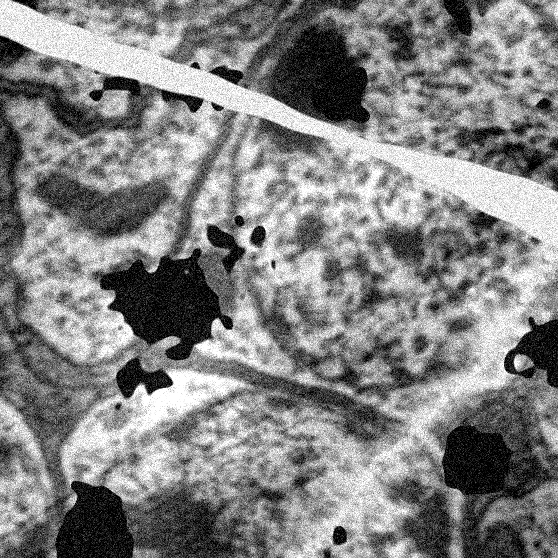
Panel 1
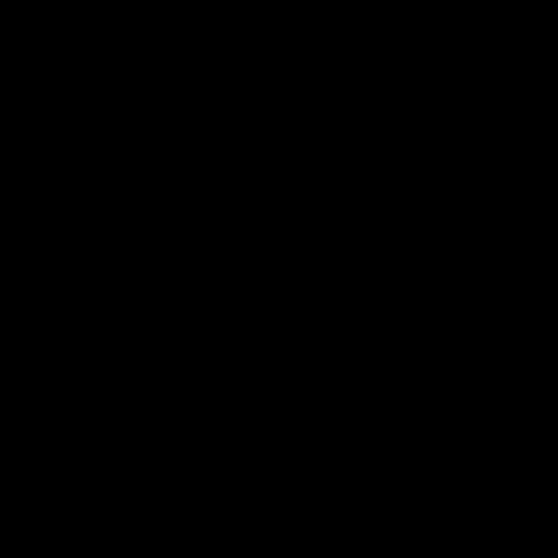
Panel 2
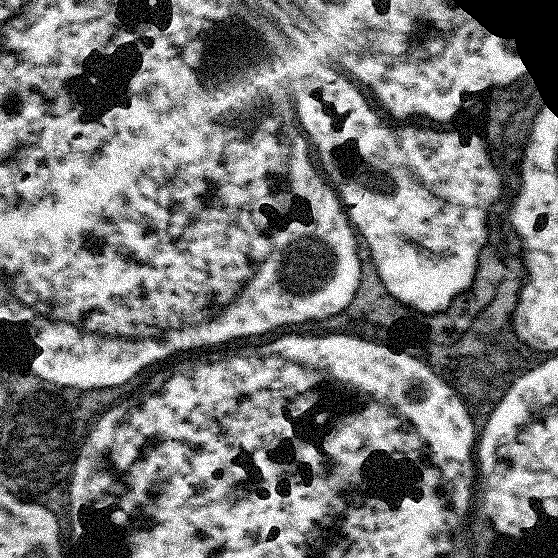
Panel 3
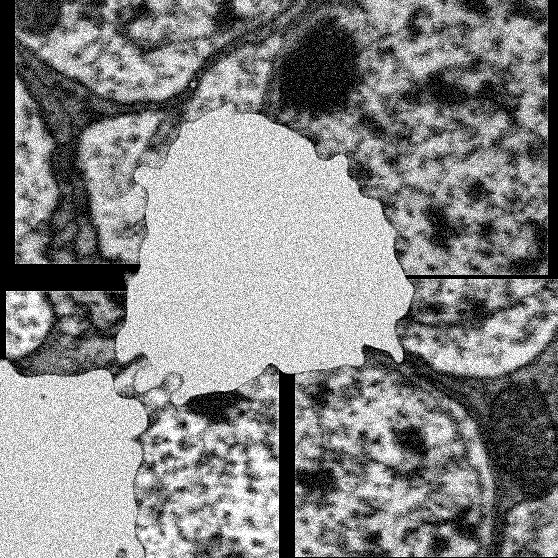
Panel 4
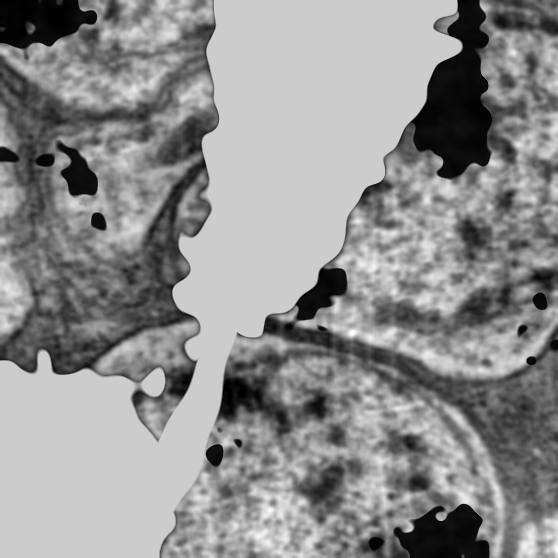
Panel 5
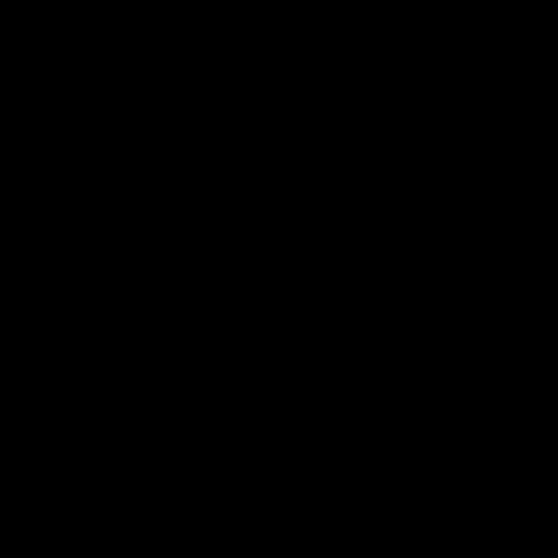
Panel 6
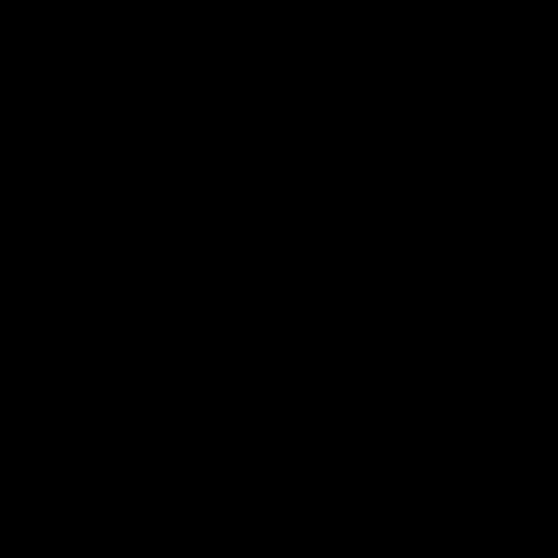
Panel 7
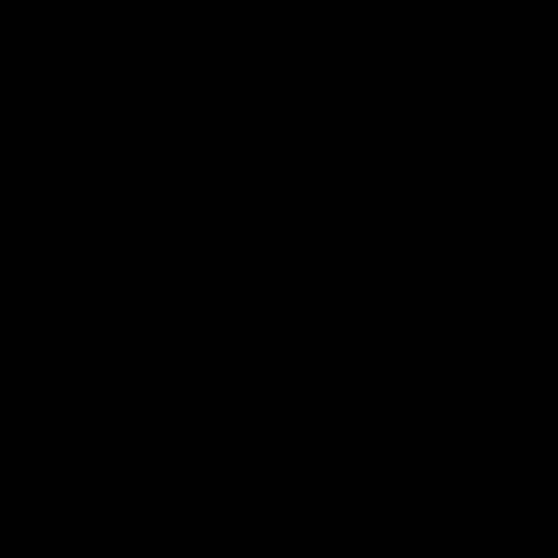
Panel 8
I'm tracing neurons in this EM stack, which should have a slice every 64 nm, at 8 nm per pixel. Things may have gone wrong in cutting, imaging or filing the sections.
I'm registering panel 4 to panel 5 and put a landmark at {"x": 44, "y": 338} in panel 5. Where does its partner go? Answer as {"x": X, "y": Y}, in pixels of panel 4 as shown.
{"x": 64, "y": 357}

